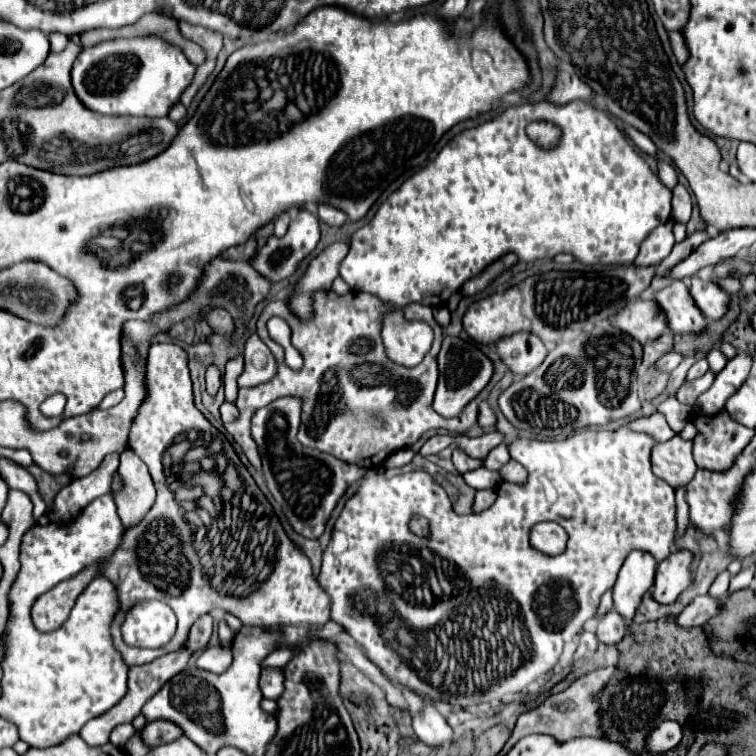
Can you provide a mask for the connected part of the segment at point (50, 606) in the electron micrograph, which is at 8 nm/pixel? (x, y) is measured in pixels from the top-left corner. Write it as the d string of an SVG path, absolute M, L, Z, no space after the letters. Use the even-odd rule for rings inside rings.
M89 568L89 572L81 572L81 576L63 580L61 584L57 584L57 588L51 588L43 596L39 596L31 608L35 628L39 632L57 630L69 616L77 596L83 592L89 580L93 580L93 568Z

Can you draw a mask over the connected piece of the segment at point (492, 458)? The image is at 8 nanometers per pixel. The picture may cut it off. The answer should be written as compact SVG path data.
M503 442L503 444L499 444L499 446L495 446L489 454L487 454L487 458L485 458L485 468L487 470L499 470L503 464L507 464L507 460L509 460L509 454L507 454L507 444Z

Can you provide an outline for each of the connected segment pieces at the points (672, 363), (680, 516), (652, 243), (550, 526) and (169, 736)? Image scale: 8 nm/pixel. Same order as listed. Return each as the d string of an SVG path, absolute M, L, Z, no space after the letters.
M669 352L669 354L661 356L653 366L655 366L657 370L661 370L661 372L673 372L673 370L679 366L681 360L683 360L681 354L677 354L677 352Z
M685 486L677 488L675 494L677 494L677 538L679 538L689 524L689 506L685 502Z
M671 222L659 226L653 230L653 234L641 244L641 252L635 260L637 266L659 266L665 256L669 256L671 248L675 244L673 232L671 232Z
M541 522L531 530L531 544L549 556L555 556L565 550L567 534L557 522Z
M155 720L155 722L149 722L143 730L141 730L141 736L147 744L151 746L161 746L161 744L167 744L167 742L173 742L181 736L181 728L177 728L177 724L173 724L171 720Z

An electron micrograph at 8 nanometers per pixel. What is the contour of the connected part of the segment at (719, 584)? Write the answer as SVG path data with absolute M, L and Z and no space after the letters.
M727 570L719 572L717 578L713 580L711 588L709 588L709 596L713 596L713 598L723 598L729 589L730 579L731 575Z

